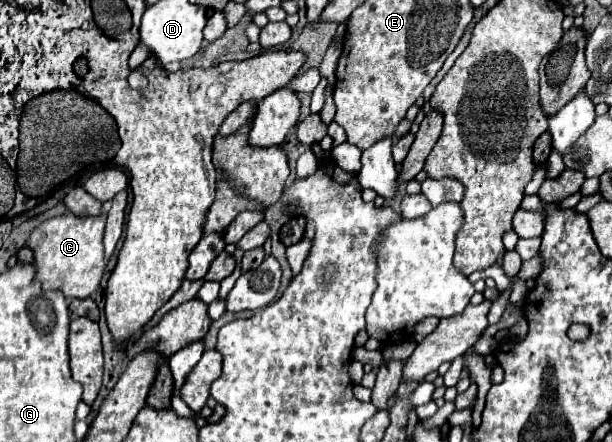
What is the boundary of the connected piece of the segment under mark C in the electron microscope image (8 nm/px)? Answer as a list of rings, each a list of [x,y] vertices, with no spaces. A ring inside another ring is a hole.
[[[71,212],[63,216],[55,216],[45,220],[37,226],[29,240],[25,242],[27,248],[33,250],[35,258],[35,280],[41,282],[43,290],[59,290],[65,298],[89,298],[97,288],[105,272],[105,258],[103,258],[103,228],[105,216],[95,218],[79,218]]]

